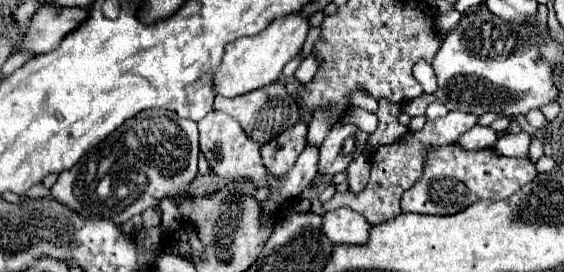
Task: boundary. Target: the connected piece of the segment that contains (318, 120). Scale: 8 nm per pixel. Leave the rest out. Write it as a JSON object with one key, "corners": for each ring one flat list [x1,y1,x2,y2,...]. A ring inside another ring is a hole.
{"corners":[[326,109,316,111,314,119,312,119,312,121,310,121,310,125,308,125,308,137,306,137,306,141,308,141,308,143,312,143,312,145,320,147,320,143,324,141,324,137,326,137,326,135,328,135,328,131,330,131,328,113,330,113,330,111,326,111]]}

